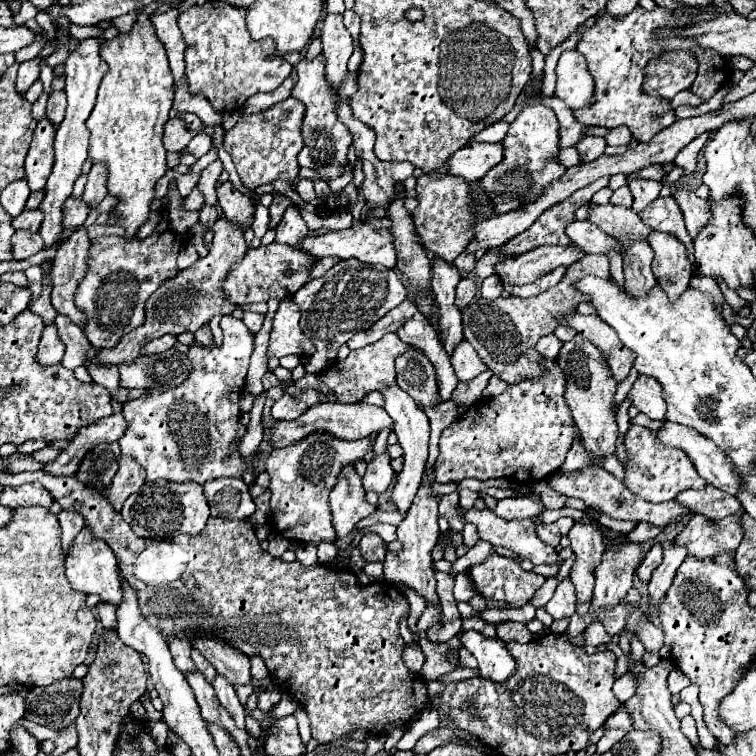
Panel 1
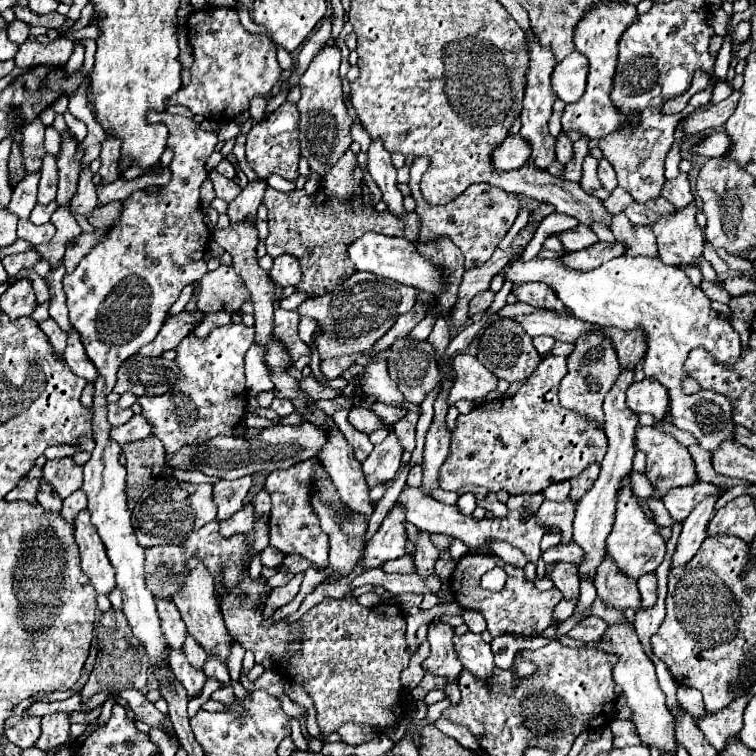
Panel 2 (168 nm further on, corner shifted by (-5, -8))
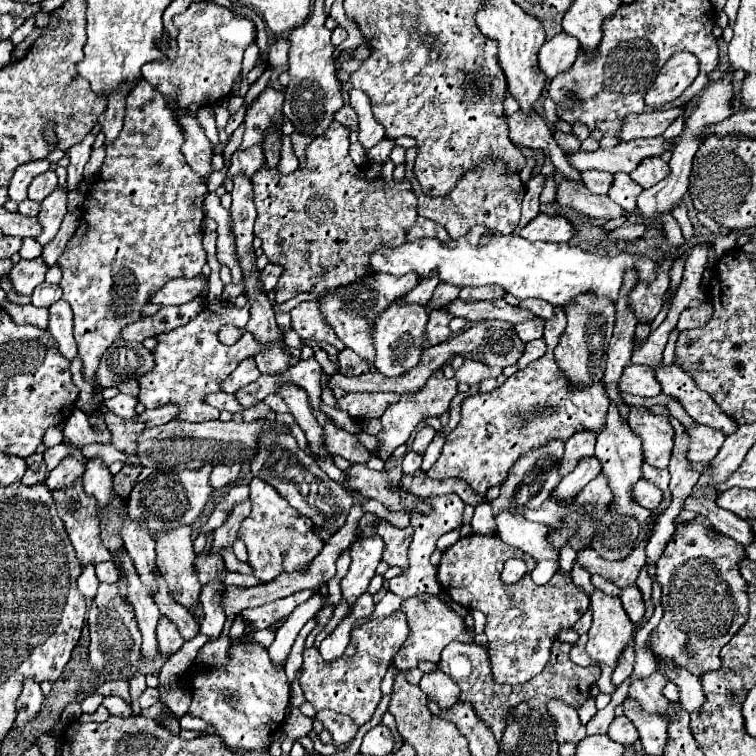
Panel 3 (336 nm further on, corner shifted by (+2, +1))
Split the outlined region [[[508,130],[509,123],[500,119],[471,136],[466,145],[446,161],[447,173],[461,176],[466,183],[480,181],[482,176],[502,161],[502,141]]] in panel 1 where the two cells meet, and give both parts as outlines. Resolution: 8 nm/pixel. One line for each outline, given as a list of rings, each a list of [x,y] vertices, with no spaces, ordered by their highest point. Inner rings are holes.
[[[500,119],[499,121],[494,122],[494,124],[486,126],[484,130],[474,134],[474,136],[471,136],[470,139],[467,140],[466,145],[477,143],[502,143],[508,130],[509,123],[506,121],[503,122]]]
[[[477,143],[465,145],[446,161],[446,171],[461,176],[466,183],[480,181],[493,166],[502,161],[502,143]]]

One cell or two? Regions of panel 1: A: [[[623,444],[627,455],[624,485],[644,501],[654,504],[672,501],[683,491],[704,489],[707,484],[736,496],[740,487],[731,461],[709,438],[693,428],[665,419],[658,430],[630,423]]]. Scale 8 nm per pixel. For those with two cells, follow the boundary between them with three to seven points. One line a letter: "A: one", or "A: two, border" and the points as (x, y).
A: two, border (655, 430), (657, 439), (665, 445), (678, 448), (688, 458), (695, 471), (707, 483)

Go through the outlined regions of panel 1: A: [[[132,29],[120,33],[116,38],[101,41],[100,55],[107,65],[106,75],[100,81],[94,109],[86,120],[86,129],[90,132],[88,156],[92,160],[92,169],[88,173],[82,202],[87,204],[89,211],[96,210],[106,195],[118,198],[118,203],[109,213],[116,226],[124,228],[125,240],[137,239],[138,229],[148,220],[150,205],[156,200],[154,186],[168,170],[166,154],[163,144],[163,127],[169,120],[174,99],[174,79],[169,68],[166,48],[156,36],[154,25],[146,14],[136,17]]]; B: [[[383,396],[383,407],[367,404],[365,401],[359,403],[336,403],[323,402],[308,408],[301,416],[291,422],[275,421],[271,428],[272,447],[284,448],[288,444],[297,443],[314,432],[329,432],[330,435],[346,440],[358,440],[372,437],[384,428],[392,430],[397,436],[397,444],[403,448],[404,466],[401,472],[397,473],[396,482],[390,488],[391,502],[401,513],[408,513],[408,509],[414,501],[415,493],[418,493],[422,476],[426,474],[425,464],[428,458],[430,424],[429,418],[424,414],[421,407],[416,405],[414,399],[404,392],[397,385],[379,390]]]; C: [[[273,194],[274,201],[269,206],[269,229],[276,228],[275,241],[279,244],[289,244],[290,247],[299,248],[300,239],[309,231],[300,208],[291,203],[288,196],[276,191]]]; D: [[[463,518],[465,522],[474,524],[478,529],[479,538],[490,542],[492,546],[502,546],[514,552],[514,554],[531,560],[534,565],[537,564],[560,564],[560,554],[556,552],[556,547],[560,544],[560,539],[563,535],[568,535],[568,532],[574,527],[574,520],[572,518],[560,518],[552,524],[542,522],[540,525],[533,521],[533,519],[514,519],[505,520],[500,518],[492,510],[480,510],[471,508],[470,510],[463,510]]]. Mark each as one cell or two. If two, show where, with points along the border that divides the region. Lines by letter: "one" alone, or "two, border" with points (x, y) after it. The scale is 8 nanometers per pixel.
A: two, border (92, 165), (102, 163), (105, 166), (105, 187), (108, 193)
B: two, border (383, 407), (393, 421), (393, 430)
C: two, border (290, 202), (281, 215), (274, 227)
D: two, border (533, 521), (536, 535), (543, 542), (555, 547)

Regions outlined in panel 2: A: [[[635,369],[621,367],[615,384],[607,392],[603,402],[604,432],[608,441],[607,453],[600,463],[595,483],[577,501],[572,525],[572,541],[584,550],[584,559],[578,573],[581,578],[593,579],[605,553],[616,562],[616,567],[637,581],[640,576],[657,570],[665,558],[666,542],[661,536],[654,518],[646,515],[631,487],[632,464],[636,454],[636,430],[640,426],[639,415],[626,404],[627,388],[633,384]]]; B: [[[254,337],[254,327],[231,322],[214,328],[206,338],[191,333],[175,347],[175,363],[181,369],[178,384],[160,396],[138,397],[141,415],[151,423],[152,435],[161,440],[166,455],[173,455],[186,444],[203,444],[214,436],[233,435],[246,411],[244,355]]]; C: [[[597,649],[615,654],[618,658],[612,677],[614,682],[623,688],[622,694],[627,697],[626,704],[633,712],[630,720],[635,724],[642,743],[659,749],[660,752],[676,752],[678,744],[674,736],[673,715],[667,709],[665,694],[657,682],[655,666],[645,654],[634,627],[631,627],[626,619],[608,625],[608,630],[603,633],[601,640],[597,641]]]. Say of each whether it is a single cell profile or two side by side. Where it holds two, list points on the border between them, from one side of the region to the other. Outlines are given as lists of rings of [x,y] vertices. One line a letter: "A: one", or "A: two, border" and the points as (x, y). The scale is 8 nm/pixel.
A: two, border (629, 475), (621, 481), (621, 486), (617, 493), (612, 528), (605, 538), (606, 552)
B: one
C: one

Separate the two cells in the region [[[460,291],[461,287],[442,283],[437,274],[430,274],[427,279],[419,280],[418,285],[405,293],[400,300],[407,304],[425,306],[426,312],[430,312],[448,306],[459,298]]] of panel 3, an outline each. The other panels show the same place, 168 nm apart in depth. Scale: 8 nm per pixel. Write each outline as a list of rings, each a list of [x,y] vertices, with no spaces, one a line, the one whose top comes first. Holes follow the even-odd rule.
[[[430,274],[427,279],[419,280],[418,285],[411,289],[409,293],[405,293],[400,300],[407,304],[425,306],[429,304],[429,299],[432,298],[433,291],[440,282],[437,274]]]
[[[440,282],[435,291],[433,291],[432,298],[429,299],[429,304],[425,305],[426,312],[448,306],[454,299],[459,298],[460,291],[461,287]]]

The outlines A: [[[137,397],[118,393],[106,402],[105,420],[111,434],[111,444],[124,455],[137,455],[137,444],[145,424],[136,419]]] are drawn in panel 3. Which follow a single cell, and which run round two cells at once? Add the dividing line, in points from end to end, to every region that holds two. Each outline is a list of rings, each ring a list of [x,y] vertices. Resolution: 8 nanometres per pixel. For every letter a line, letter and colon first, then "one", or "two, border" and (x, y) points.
A: two, border (107, 410), (123, 418), (135, 418)

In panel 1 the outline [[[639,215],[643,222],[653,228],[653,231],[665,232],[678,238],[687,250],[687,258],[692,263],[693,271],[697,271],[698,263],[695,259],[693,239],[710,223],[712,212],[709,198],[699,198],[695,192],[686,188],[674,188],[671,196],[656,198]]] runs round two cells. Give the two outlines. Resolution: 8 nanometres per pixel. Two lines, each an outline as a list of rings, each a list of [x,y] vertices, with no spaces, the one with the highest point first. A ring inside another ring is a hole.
[[[674,188],[671,195],[682,212],[686,229],[692,239],[698,236],[712,217],[709,198],[699,198],[698,195],[686,188]]]
[[[672,196],[656,198],[639,215],[643,222],[653,228],[653,231],[665,232],[678,238],[687,250],[687,258],[692,263],[693,271],[697,271],[694,240],[688,234],[680,207]]]

